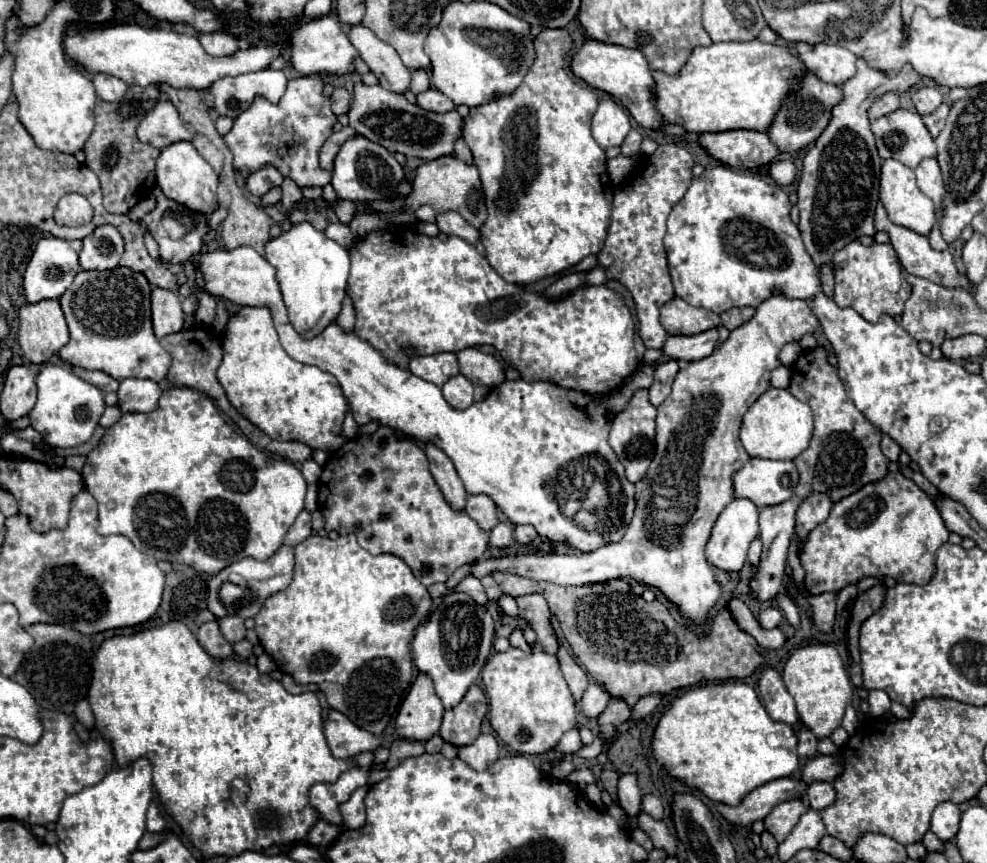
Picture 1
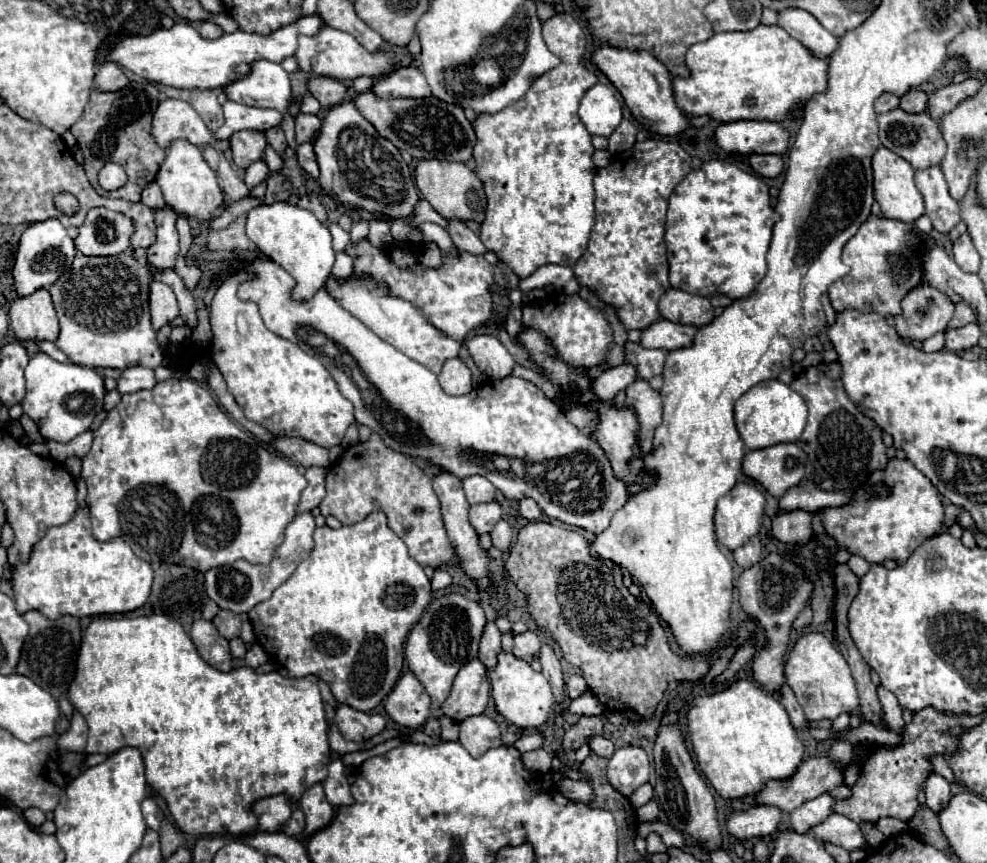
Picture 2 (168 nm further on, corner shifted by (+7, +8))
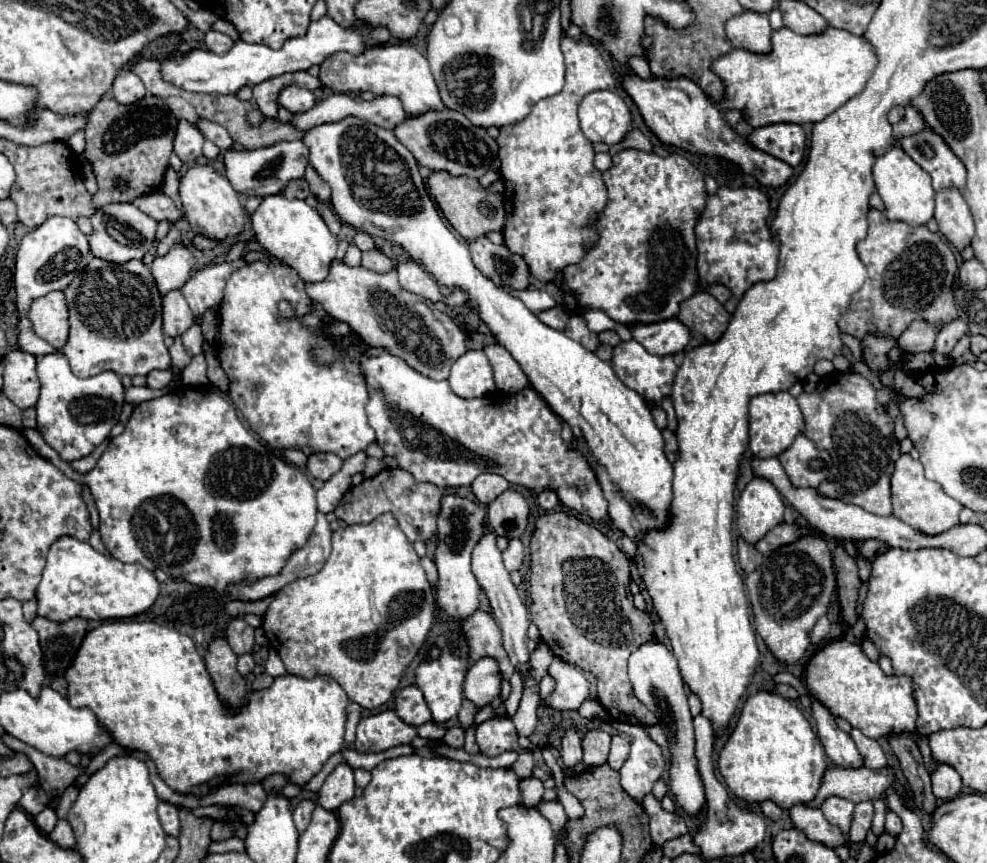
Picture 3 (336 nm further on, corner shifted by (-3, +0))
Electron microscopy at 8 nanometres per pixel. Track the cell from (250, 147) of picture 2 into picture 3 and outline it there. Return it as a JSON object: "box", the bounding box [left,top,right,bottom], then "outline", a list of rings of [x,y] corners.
{"box":[195,118,233,150],"outline":[[[199,118],[195,124],[197,124],[197,128],[201,130],[201,134],[203,134],[205,138],[213,140],[219,148],[225,150],[225,146],[233,146],[233,140],[231,140],[231,136],[227,134],[227,130],[225,130],[223,126],[219,126],[219,124],[211,122],[211,120],[205,120],[205,118]]]}

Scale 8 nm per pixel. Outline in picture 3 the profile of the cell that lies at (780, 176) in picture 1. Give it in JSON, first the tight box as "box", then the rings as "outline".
{"box":[623,74,793,186],"outline":[[[629,74],[623,80],[625,92],[633,98],[637,104],[645,124],[649,130],[663,142],[693,154],[705,154],[705,156],[717,156],[725,158],[733,164],[737,164],[743,172],[755,176],[759,184],[763,186],[783,186],[791,174],[793,168],[755,148],[747,138],[739,136],[725,120],[725,114],[715,106],[715,102],[689,78],[675,78],[675,80],[665,80],[665,78],[653,78],[653,80],[643,80],[637,74]]]}

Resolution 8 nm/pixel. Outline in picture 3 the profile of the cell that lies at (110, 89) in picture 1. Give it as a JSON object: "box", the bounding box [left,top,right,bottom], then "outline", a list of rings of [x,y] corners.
{"box":[111,70,145,104],"outline":[[[123,70],[115,78],[111,94],[119,104],[131,104],[131,102],[137,102],[145,96],[145,86],[139,76],[135,76],[129,70]]]}

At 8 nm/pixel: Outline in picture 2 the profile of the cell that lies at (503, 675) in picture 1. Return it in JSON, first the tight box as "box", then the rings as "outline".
{"box":[487,650,555,730],"outline":[[[501,650],[501,654],[497,654],[497,666],[493,670],[487,670],[487,676],[491,682],[491,696],[495,702],[495,710],[509,724],[525,730],[525,728],[539,728],[549,720],[555,706],[553,690],[547,678],[541,672],[535,672],[527,660],[521,660],[515,654]]]}

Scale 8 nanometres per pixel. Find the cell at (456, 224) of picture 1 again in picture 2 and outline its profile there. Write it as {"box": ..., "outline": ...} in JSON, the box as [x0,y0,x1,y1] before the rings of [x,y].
{"box":[447,218,487,254],"outline":[[[457,218],[447,220],[447,232],[459,250],[469,252],[469,254],[485,254],[487,252],[487,248],[481,244],[479,236],[463,220],[457,220]]]}

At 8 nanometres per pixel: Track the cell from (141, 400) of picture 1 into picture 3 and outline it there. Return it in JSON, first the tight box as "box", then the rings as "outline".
{"box":[147,370,173,390],"outline":[[[153,370],[151,374],[147,374],[147,388],[151,390],[161,390],[165,388],[169,382],[173,380],[173,370]]]}

